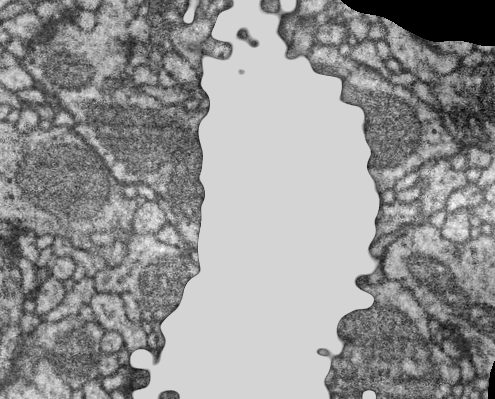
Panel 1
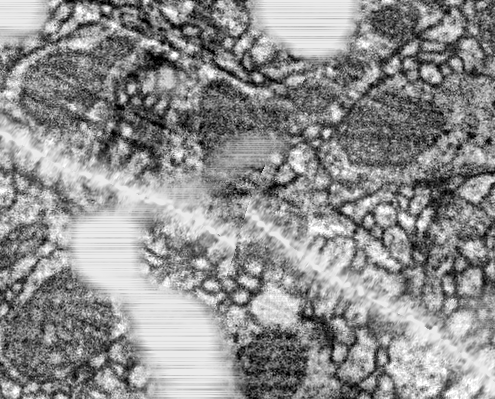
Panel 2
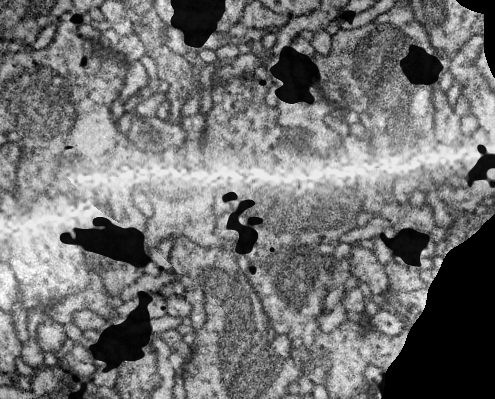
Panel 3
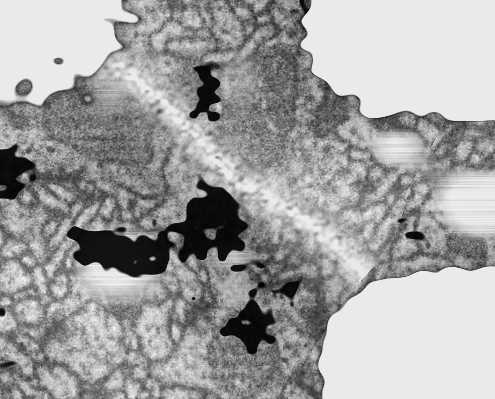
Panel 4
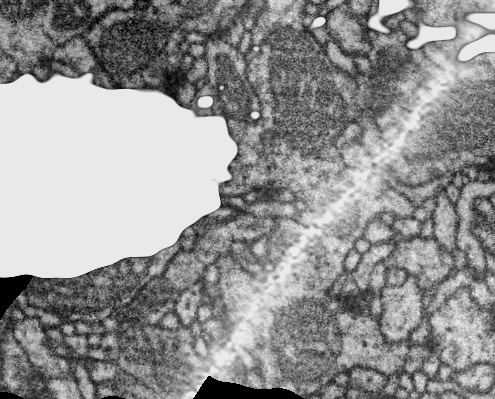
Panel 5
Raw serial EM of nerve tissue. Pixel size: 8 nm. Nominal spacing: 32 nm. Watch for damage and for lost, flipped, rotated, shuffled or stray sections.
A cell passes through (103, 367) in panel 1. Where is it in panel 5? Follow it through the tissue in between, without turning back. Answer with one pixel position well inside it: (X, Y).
(395, 277)

